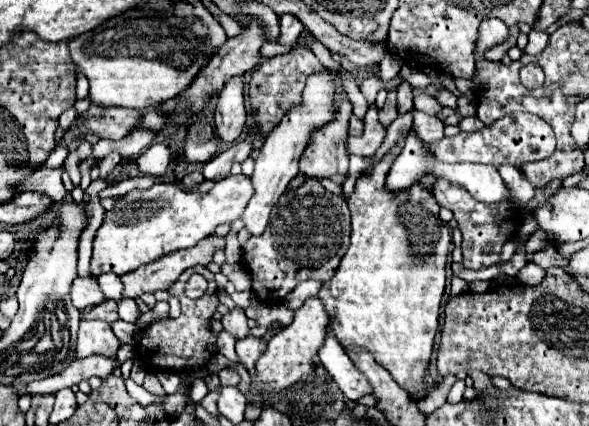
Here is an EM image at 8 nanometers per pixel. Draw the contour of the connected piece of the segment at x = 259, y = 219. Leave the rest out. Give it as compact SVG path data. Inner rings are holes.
M328 74L310 76L306 82L306 88L304 88L302 104L294 106L284 116L280 126L276 126L276 130L272 130L272 134L262 144L262 150L260 150L260 156L256 158L256 168L252 174L252 184L254 184L256 192L250 198L244 214L240 216L244 220L244 228L250 232L250 236L260 236L264 232L274 204L284 194L290 180L298 174L298 158L306 148L310 132L316 130L318 126L322 126L324 122L332 120L332 94L334 94L334 84Z

